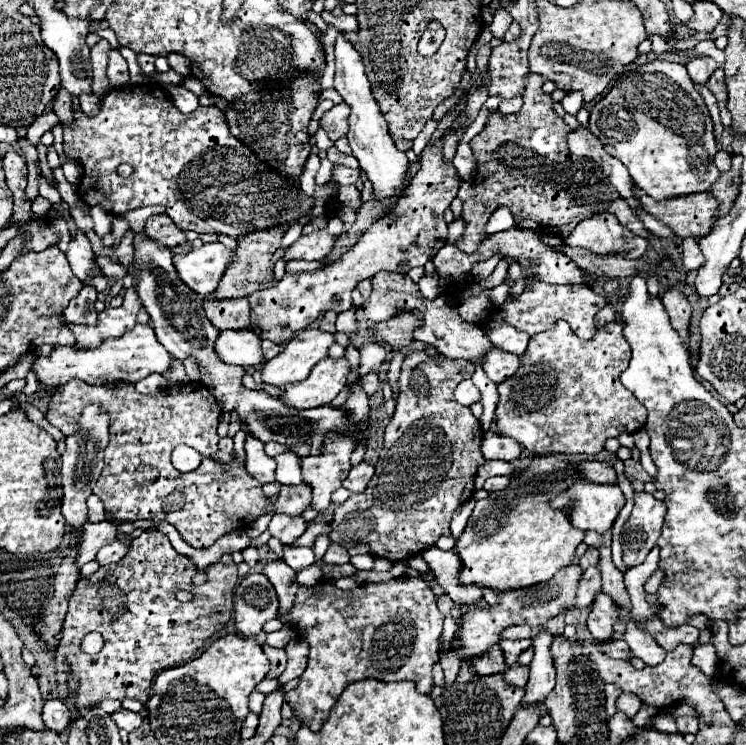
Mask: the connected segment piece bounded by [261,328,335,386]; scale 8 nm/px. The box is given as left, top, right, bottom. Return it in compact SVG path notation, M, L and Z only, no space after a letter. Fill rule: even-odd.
M305 328L305 332L299 332L279 356L263 364L261 380L269 386L285 386L305 380L311 368L327 358L327 350L333 342L333 334L321 332L319 328Z

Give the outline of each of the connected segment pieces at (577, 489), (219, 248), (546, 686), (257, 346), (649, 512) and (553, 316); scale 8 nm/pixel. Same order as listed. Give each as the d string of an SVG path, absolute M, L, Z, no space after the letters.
M581 480L581 482L575 482L571 484L565 492L561 492L559 496L555 496L551 502L549 502L553 508L557 510L567 510L567 516L569 516L569 522L579 528L579 530L595 530L599 534L611 530L619 510L623 508L625 504L625 498L623 498L623 492L619 490L617 484L595 484L595 482L587 482L587 480Z
M203 244L197 250L191 250L187 254L175 254L173 264L181 280L199 296L209 296L215 292L223 272L225 264L229 264L229 256L233 252L219 244Z
M541 630L539 636L533 640L535 656L529 664L531 676L525 686L525 696L523 696L521 706L541 704L555 686L555 668L553 668L553 660L549 652L549 640L553 640L553 636L545 630Z
M229 330L219 332L217 354L227 364L241 366L259 366L265 362L261 350L261 338L251 330Z
M635 492L633 502L633 512L621 534L623 560L629 566L637 566L645 560L649 550L657 544L665 520L665 504L651 494Z
M531 280L527 284L527 290L521 296L507 298L499 312L505 316L509 324L513 324L517 330L527 332L527 334L537 334L545 332L549 326L553 326L557 320L567 320L571 330L583 338L591 340L597 332L595 326L595 314L607 304L607 298L593 292L589 286L553 286L545 282Z

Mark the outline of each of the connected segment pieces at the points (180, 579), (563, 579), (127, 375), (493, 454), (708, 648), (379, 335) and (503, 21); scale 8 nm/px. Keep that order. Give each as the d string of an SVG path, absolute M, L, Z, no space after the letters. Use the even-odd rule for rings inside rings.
M143 532L133 540L123 560L109 564L109 568L99 568L89 578L81 578L69 600L69 612L55 658L61 700L69 700L69 670L73 676L79 676L75 704L81 712L105 698L135 698L145 704L151 696L151 684L161 670L193 660L229 622L233 590L239 578L237 564L229 554L205 570L209 586L193 586L191 578L195 572L195 564L187 556L177 554L163 532ZM179 590L193 592L195 600L179 602L175 598ZM89 632L99 632L105 642L103 650L95 656L81 650L81 640Z
M573 562L567 568L561 568L561 572L557 572L553 580L545 584L535 584L533 588L521 588L519 592L501 592L497 606L471 608L461 618L461 628L457 630L457 640L455 640L457 648L453 648L453 652L469 660L471 656L485 652L485 648L491 648L493 644L497 644L501 640L499 638L501 630L507 626L513 626L513 624L543 626L549 618L557 616L561 610L575 608L575 596L577 596L577 586L581 576L583 576L583 570L579 568L577 562Z
M135 324L133 330L125 332L119 338L103 340L97 348L75 348L75 346L55 346L49 356L37 356L31 370L37 374L37 380L47 388L59 388L69 380L83 380L87 384L103 384L107 380L139 382L149 374L165 374L171 366L173 356L157 342L151 326Z
M485 432L483 434L483 442L481 442L481 454L485 460L505 460L505 462L513 462L521 456L523 448L521 444L517 444L511 438L505 438L497 432Z
M713 644L697 646L691 664L697 666L699 670L703 670L707 676L715 676L717 674L717 664L719 664L717 654L715 654L715 646Z
M403 312L393 320L379 322L373 330L373 336L377 340L383 340L385 344L391 344L393 348L407 348L415 340L413 330L419 326L423 326L423 320L419 320L411 312Z
M499 6L497 12L495 12L495 18L493 18L493 24L489 26L493 38L495 38L495 40L503 40L503 36L505 36L505 32L507 32L507 28L511 26L511 22L513 22L511 14L509 14L503 6Z

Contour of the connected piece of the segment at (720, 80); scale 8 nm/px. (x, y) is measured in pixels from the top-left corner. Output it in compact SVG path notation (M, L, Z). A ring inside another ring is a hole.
M717 68L711 76L711 80L705 84L717 98L717 104L719 104L719 110L725 108L727 104L727 88L725 88L725 76L723 76L723 68Z

